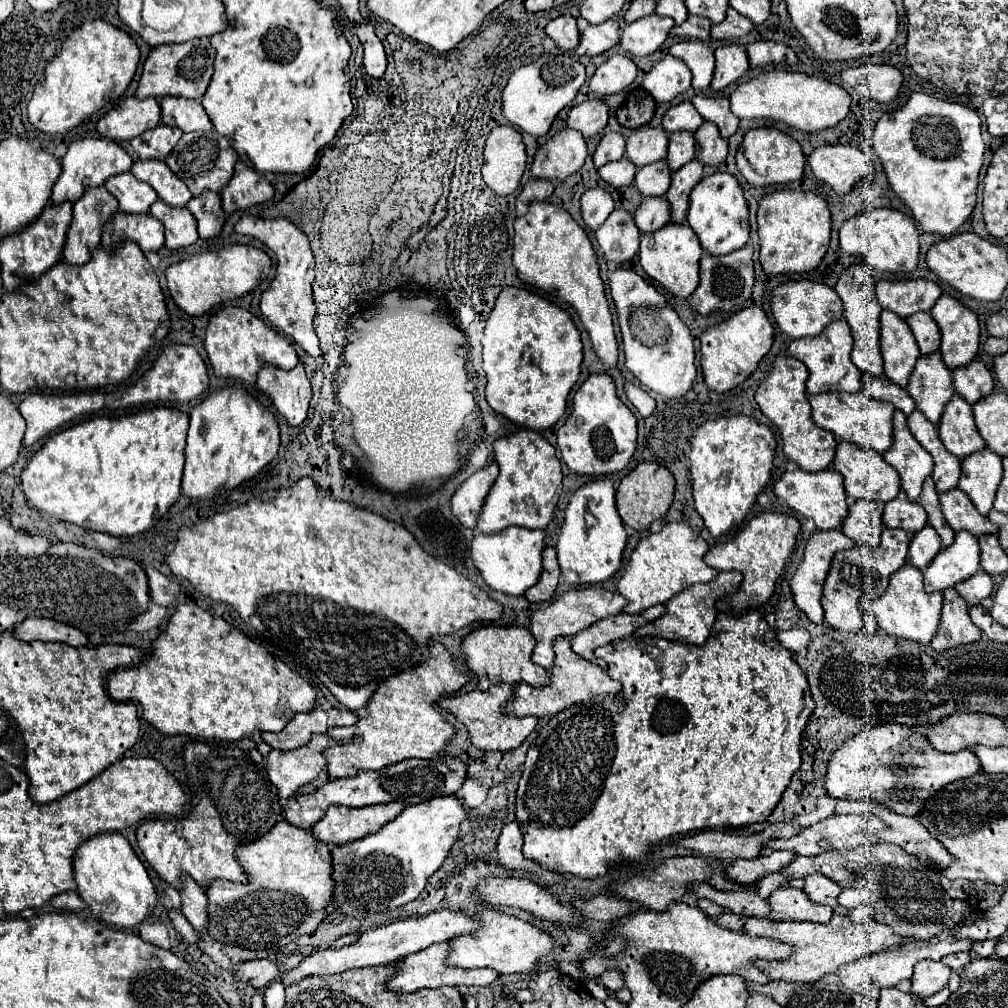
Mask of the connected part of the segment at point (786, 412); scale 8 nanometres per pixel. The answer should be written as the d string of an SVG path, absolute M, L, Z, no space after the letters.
M791 356L777 358L771 374L761 382L755 394L755 402L759 404L761 412L779 428L785 456L797 462L799 468L807 472L819 472L819 470L827 470L833 464L837 442L831 432L821 430L811 420L811 406L805 392L807 376L809 376L809 370L801 360L791 358Z

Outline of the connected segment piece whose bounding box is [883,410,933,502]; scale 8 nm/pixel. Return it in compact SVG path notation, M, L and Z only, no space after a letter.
M895 410L893 416L893 446L883 454L883 458L899 472L901 488L907 498L917 502L925 478L933 474L933 458L909 432L907 418L899 410Z

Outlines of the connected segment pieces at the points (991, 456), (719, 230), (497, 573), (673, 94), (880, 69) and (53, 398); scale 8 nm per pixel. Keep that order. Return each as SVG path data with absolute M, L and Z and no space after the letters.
M985 448L985 452L975 452L975 456L967 456L967 460L963 460L959 488L971 498L983 516L987 516L993 508L993 498L999 482L1001 456L995 456L995 452Z
M715 172L705 176L697 188L691 192L687 222L697 234L703 250L711 256L723 256L737 248L743 248L749 240L749 214L747 202L743 198L743 190L739 182L727 172Z
M509 526L503 532L497 532L491 536L477 534L471 546L471 556L483 580L493 590L499 590L511 596L523 596L539 580L543 572L543 564L541 564L543 548L545 548L545 530Z
M665 56L645 76L643 88L657 104L667 104L691 88L691 70L683 64L683 60Z
M863 64L843 70L841 80L843 84L849 84L859 96L889 104L897 98L903 76L897 68L887 64Z
M85 391L79 394L29 394L21 404L19 404L19 412L27 422L27 430L25 430L25 446L35 444L37 440L45 438L49 432L53 432L55 428L63 426L65 422L71 422L75 418L87 416L87 414L95 414L97 410L101 410L105 406L107 396L100 391Z

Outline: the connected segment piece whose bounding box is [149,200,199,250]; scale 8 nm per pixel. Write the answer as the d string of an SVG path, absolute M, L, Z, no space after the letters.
M157 200L151 206L151 216L163 222L165 226L165 246L169 250L191 246L199 240L197 220L189 214L187 208L167 208L163 200Z

